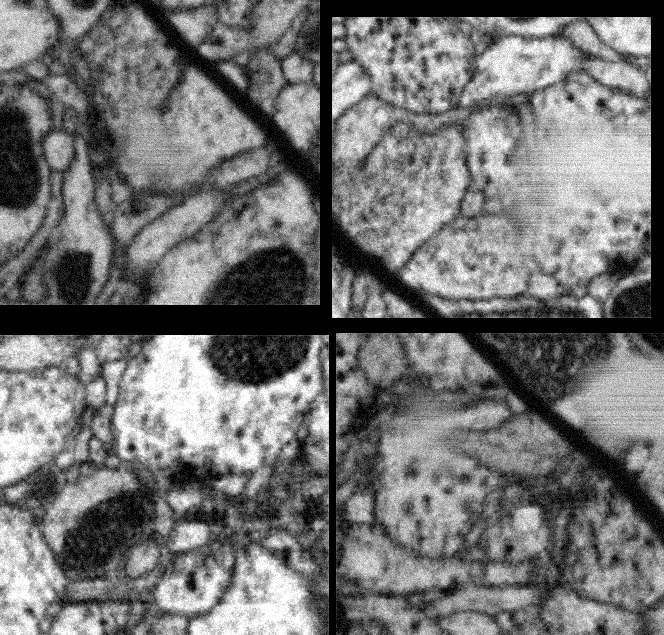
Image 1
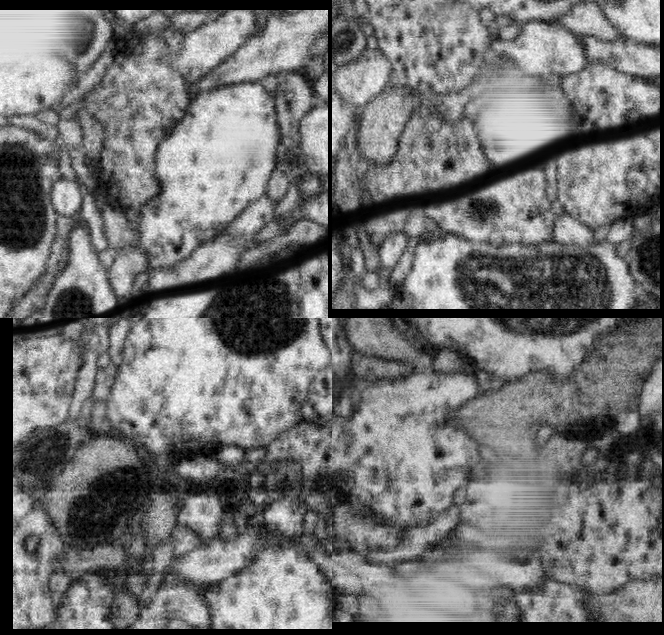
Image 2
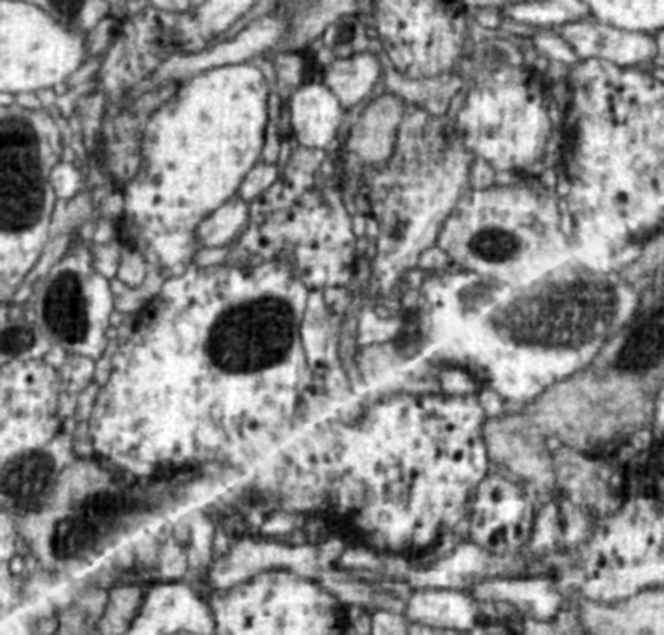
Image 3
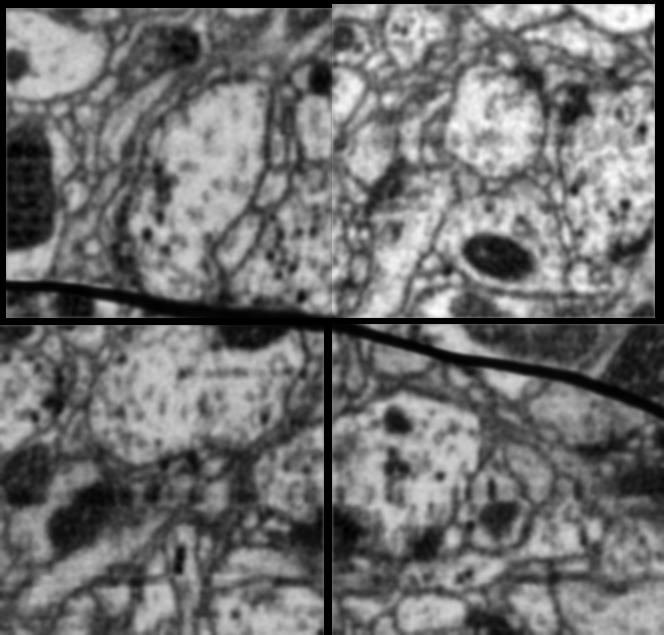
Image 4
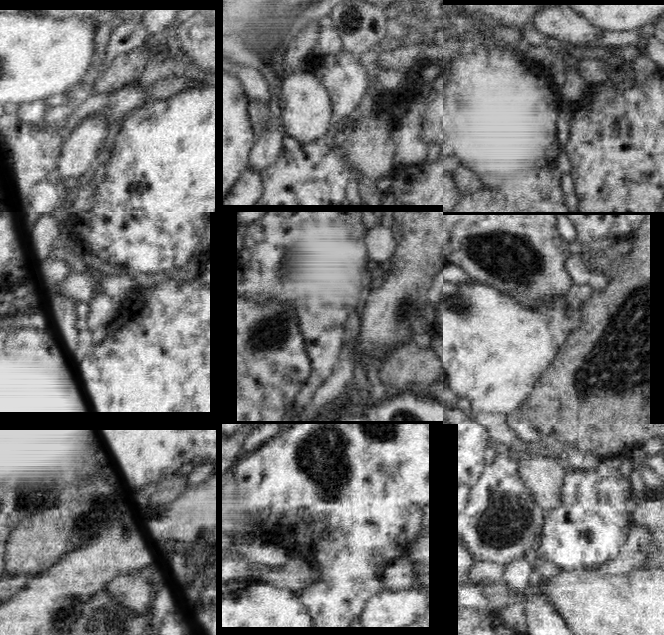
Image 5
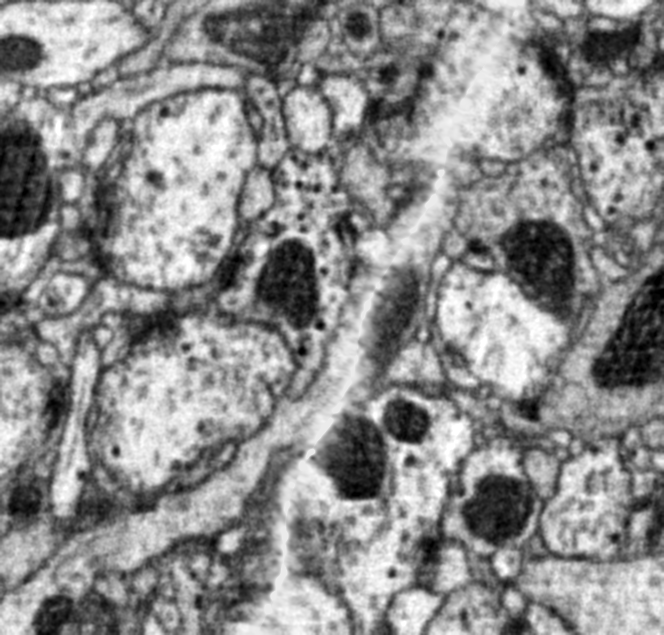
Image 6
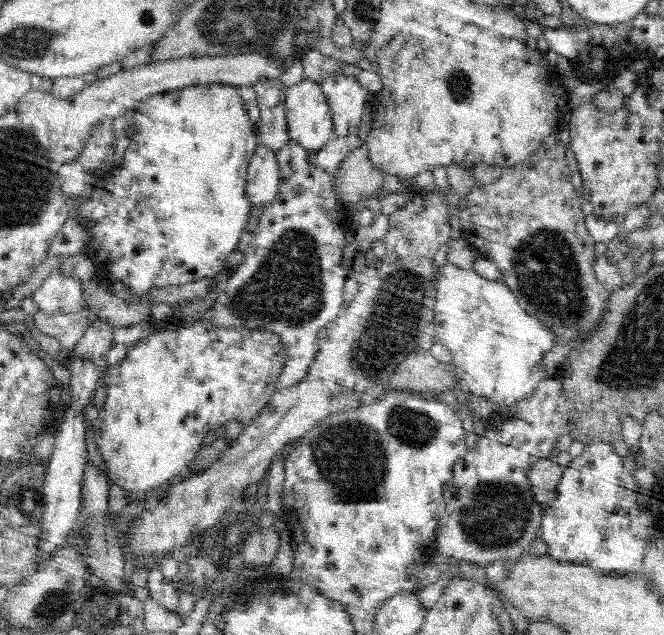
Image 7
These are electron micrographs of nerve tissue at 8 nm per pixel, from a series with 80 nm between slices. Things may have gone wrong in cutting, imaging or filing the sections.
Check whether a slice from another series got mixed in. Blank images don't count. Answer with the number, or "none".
none

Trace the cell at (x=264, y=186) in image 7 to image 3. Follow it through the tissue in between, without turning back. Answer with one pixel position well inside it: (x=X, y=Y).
(x=226, y=224)

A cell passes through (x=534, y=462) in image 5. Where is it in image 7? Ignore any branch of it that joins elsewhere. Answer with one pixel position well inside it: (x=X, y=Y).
(x=544, y=476)

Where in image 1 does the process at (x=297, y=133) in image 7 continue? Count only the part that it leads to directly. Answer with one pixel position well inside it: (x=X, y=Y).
(x=299, y=109)

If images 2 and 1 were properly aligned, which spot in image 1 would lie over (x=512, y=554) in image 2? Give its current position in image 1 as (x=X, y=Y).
(x=533, y=577)

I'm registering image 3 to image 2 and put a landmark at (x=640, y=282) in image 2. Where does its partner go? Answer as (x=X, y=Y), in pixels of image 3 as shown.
(x=654, y=301)

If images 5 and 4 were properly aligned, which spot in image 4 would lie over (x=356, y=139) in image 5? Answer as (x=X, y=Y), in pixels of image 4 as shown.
(x=351, y=156)

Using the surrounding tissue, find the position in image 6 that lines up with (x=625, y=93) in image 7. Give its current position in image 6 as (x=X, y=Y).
(x=627, y=86)

